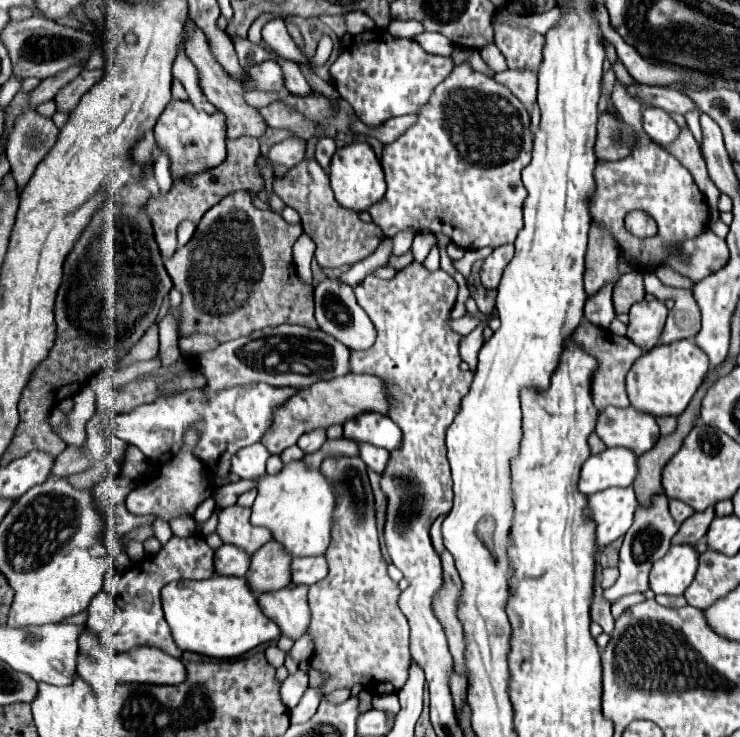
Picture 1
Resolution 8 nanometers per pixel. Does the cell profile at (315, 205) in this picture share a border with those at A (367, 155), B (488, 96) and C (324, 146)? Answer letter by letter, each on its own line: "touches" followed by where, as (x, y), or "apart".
A: touches (337, 200)
B: touches (378, 227)
C: touches (320, 166)

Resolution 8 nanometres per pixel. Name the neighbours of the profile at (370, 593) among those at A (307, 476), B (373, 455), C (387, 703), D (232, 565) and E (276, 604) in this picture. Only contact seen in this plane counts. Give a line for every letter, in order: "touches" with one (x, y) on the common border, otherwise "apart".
A: touches (333, 509)
B: touches (363, 461)
C: touches (384, 694)
D: apart
E: touches (309, 608)

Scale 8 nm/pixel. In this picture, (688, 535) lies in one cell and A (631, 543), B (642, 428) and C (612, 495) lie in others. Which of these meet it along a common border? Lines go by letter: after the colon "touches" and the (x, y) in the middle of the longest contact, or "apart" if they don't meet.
A: touches (674, 534)
B: apart
C: apart

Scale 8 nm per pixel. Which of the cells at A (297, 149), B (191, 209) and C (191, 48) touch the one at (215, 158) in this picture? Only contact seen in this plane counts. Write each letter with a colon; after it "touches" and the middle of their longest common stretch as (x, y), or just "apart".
A: apart
B: touches (207, 169)
C: touches (226, 121)

